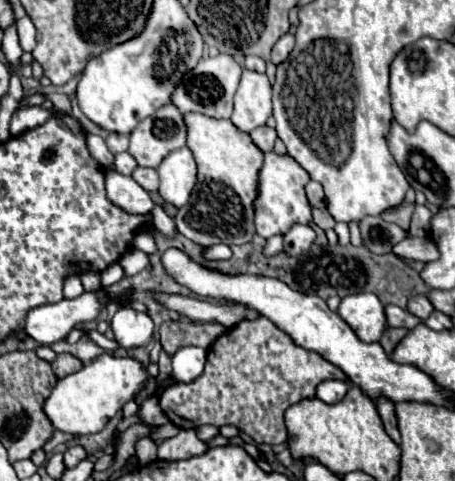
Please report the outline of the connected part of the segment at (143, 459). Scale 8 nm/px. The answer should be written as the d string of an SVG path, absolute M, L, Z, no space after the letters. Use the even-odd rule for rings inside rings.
M141 437L135 443L135 453L139 457L139 465L147 465L157 459L157 445L149 437Z

